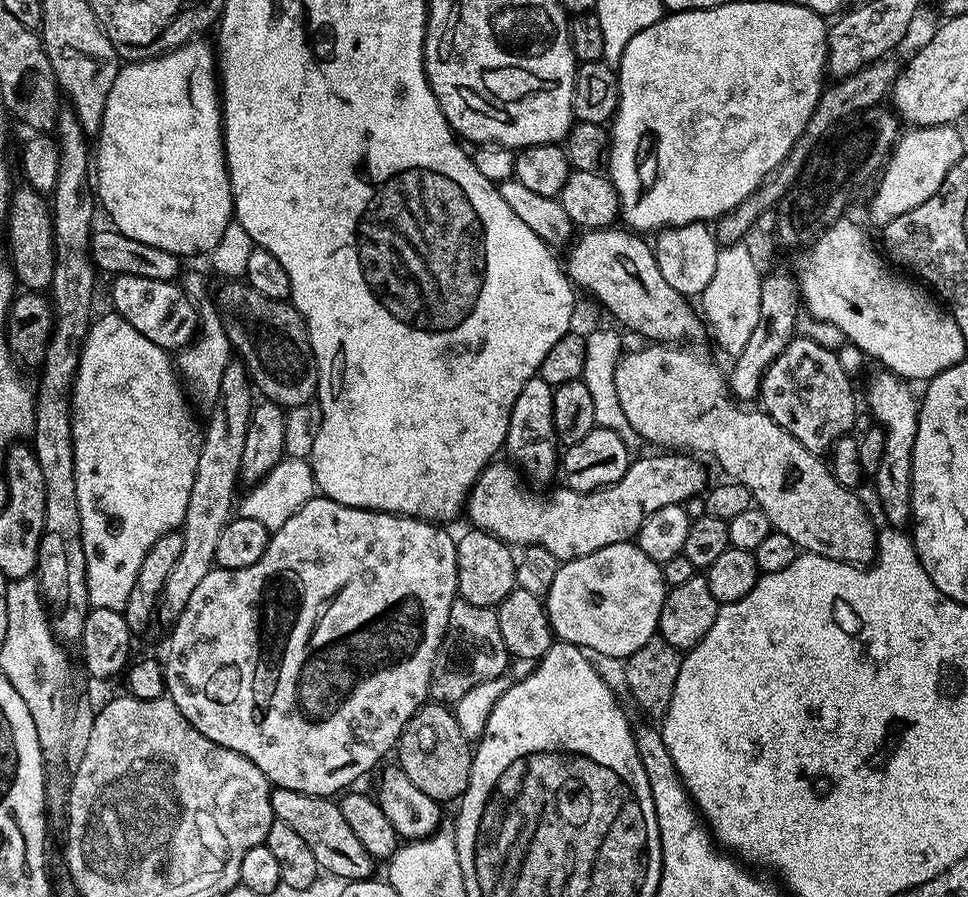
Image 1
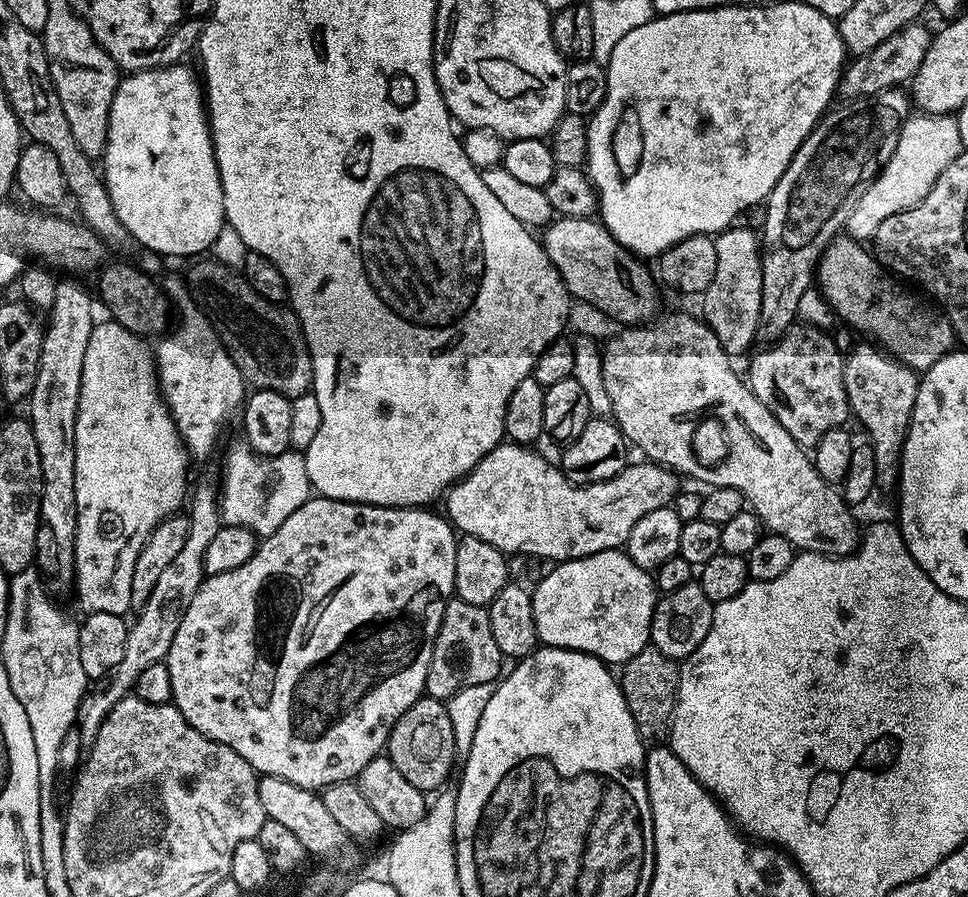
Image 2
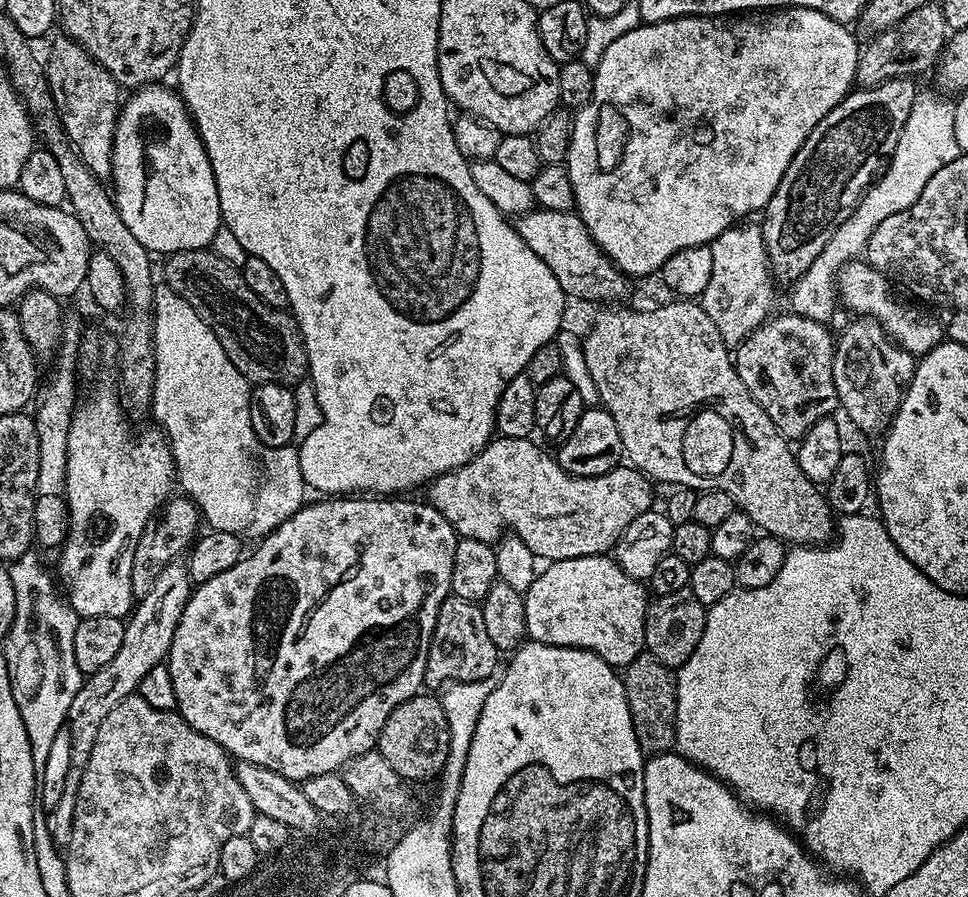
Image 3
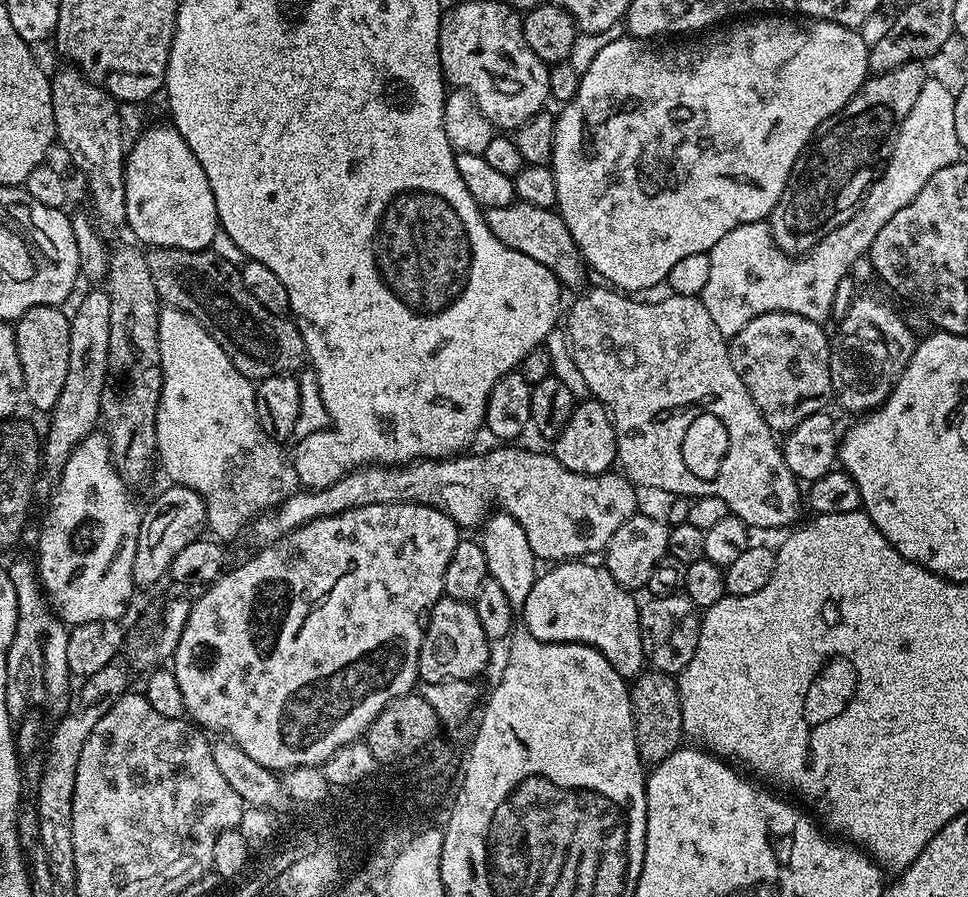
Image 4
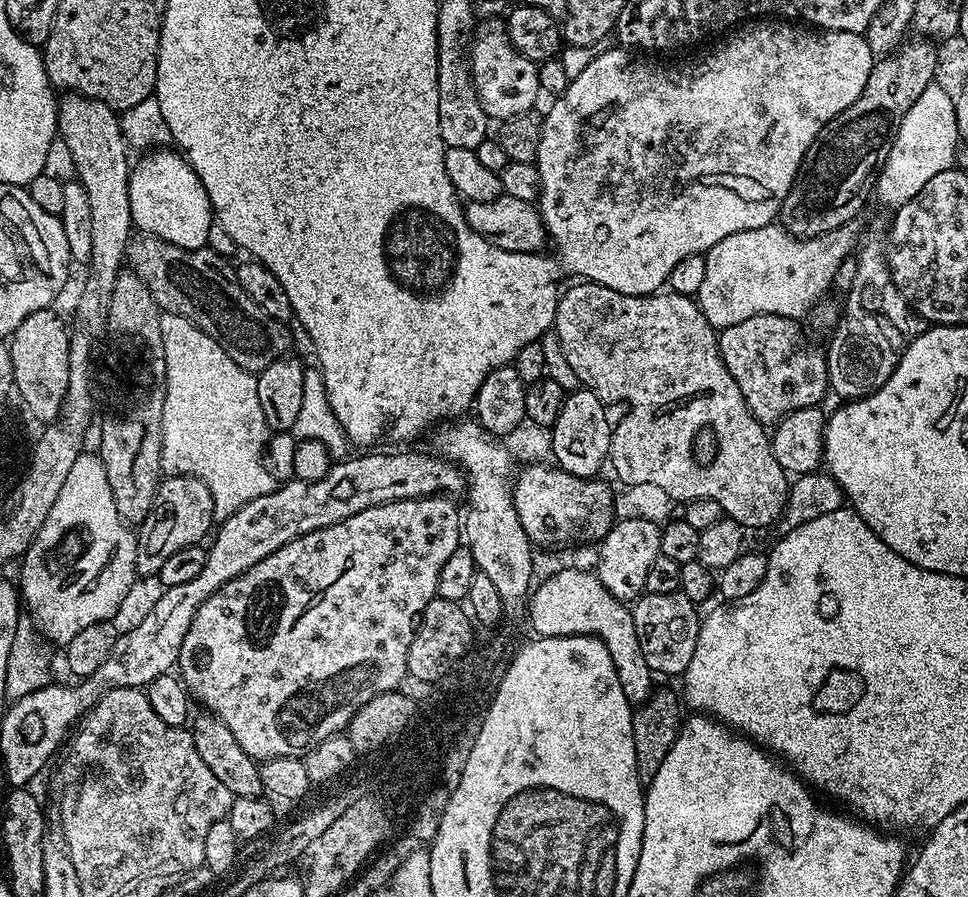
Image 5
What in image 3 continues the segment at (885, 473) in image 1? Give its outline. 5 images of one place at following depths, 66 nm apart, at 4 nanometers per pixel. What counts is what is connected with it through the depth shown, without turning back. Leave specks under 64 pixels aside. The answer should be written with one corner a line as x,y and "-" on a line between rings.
853,319
853,324
835,341
834,390
848,420
860,432
879,437
887,432
902,402
908,383
914,378
918,360
897,344
876,320

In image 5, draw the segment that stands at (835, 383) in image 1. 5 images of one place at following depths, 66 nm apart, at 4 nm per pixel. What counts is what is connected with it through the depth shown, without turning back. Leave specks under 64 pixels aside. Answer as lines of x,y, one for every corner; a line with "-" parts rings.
762,314
754,318
746,318
746,322
738,322
729,328
721,328
718,332
720,353
726,370
738,382
738,390
742,390
742,398
748,409
753,412
765,426
775,426
783,416
789,416
794,410
814,408
821,403
824,395
829,395
828,362
826,352
804,333
800,320
791,320
785,316

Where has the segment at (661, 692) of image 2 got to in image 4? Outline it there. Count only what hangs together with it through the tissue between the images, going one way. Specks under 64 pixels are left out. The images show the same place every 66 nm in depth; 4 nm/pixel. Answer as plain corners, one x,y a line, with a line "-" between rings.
645,670
630,684
632,717
636,723
636,745
640,761
646,766
661,764
682,746
685,739
680,705
680,685
675,675

